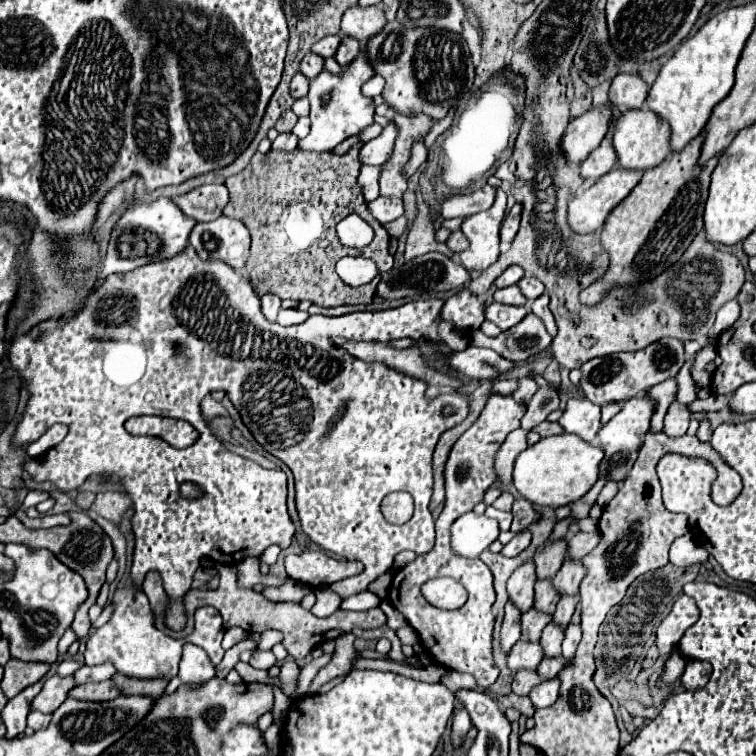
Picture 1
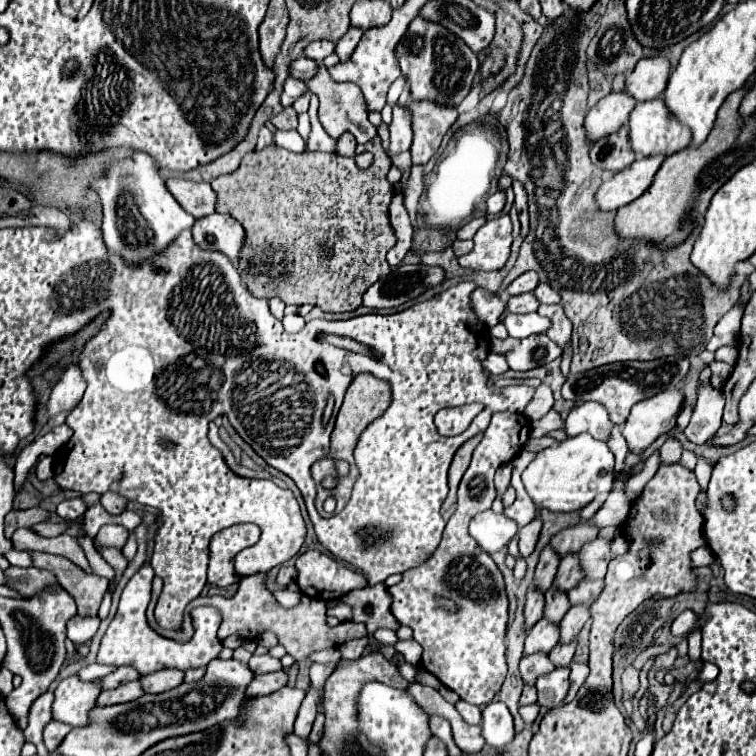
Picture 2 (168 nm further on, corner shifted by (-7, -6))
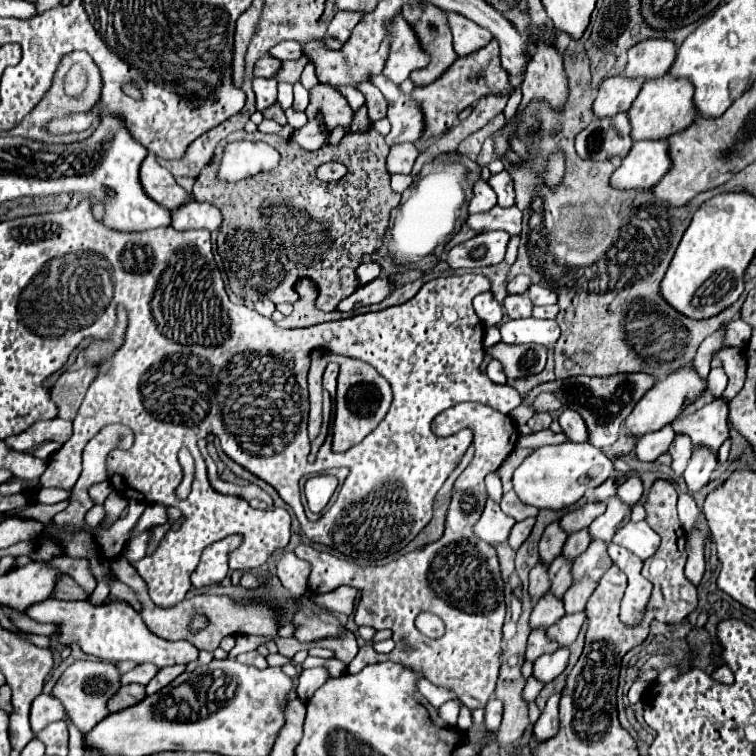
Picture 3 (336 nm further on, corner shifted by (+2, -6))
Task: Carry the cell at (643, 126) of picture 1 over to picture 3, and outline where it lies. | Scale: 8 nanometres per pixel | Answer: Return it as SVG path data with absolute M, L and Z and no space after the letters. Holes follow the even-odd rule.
M664 75L660 79L650 79L642 85L636 101L628 109L628 121L630 121L630 137L632 141L666 141L670 135L680 133L682 129L690 127L696 117L696 109L692 105L692 93L688 79L674 79L670 75Z

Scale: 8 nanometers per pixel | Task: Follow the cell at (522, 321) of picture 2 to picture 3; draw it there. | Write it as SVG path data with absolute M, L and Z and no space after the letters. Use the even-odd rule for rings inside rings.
M504 319L500 333L504 343L540 343L552 347L560 337L560 327L550 319Z

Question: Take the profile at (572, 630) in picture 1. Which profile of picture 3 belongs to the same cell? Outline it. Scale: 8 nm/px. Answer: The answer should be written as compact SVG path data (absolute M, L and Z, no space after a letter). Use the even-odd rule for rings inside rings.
M560 691L550 695L550 699L546 701L546 707L540 715L540 719L534 725L534 735L544 741L548 737L554 737L558 733L558 703L560 703Z

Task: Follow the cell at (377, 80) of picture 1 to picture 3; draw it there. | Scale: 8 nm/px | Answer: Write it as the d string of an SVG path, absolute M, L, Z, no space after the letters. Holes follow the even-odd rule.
M402 15L394 17L394 23L388 25L388 31L394 35L394 39L390 57L384 67L384 77L400 85L404 79L408 79L410 71L428 65L428 55L420 49L414 31L410 29Z

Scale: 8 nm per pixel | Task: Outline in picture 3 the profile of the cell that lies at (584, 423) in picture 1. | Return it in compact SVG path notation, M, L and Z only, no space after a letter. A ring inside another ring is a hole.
M566 409L562 415L560 415L560 427L564 431L564 435L570 439L570 441L576 441L576 443L582 443L582 441L588 441L588 433L586 433L586 423L582 421L580 413L572 411L572 409Z

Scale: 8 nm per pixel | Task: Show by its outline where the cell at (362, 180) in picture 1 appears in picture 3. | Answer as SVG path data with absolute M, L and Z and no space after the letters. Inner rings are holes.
M402 143L402 145L396 145L390 149L390 155L388 155L388 173L394 175L394 173L404 173L408 175L412 171L412 165L418 157L418 149L414 143Z

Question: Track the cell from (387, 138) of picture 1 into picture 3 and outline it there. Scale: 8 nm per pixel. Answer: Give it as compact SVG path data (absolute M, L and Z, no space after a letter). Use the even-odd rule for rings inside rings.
M384 75L372 77L370 81L382 91L384 99L388 101L386 119L392 125L390 133L386 135L388 147L394 147L406 141L414 143L422 135L422 129L424 129L420 105L410 95L402 95L400 89L394 83L390 83Z

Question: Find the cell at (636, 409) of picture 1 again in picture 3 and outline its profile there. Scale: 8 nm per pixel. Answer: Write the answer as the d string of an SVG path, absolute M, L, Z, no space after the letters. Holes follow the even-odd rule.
M686 365L686 367L682 367L680 371L670 373L668 377L664 377L662 381L658 381L658 383L638 401L638 405L636 405L636 407L632 409L632 413L626 417L626 421L624 421L626 433L630 433L630 435L634 435L634 437L642 437L642 435L646 435L646 433L652 433L652 431L662 429L662 427L668 425L670 421L674 421L674 419L680 415L680 411L682 411L692 399L696 399L698 395L702 395L704 389L706 389L706 381L702 381L702 379L694 373L692 365Z

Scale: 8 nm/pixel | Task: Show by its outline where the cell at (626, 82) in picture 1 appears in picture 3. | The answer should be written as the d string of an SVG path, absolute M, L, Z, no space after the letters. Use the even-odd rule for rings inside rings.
M648 39L638 45L634 45L628 51L628 65L626 65L626 77L636 79L658 79L668 73L670 65L674 63L676 47L668 39Z

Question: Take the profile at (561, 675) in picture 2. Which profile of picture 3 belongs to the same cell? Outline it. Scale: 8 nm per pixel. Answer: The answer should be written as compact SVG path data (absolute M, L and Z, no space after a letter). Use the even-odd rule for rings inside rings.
M558 649L554 653L548 653L544 657L538 657L534 661L534 673L532 677L536 677L540 683L550 683L554 681L564 669L566 669L566 663L568 663L568 655L570 651L568 649Z

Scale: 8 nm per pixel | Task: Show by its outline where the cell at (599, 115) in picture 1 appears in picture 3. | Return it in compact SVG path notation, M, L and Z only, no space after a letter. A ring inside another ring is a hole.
M610 77L604 79L598 91L598 97L592 105L592 113L596 119L614 117L630 109L630 103L638 97L642 87L642 79L628 79L628 77Z

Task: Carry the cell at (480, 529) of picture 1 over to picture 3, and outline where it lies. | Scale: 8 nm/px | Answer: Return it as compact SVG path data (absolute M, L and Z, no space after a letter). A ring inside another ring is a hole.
M488 499L486 507L482 511L482 517L474 525L474 533L482 541L486 541L490 545L496 545L496 543L502 543L502 541L508 539L508 533L510 533L510 529L512 529L514 523L516 521L510 515L502 513L502 509L500 509L498 503L494 503L492 499Z

